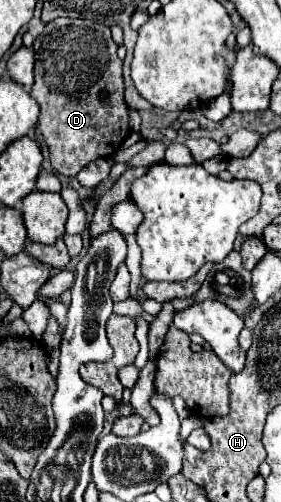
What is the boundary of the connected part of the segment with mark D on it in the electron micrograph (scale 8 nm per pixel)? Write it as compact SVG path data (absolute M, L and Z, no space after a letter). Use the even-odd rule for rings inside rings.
M58 17L44 27L32 45L36 53L34 85L30 95L40 105L38 131L42 133L48 149L52 167L62 175L78 175L88 163L96 159L108 159L130 135L128 105L124 101L124 79L122 79L122 59L116 55L118 45L112 41L110 29L96 21L86 19L64 19ZM108 89L108 103L98 99L98 91Z

